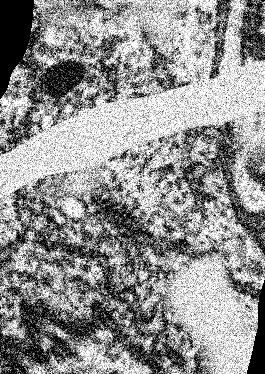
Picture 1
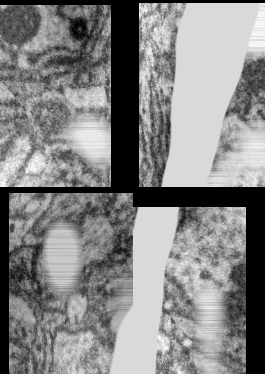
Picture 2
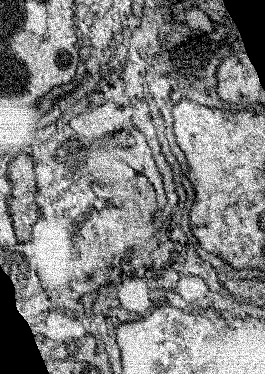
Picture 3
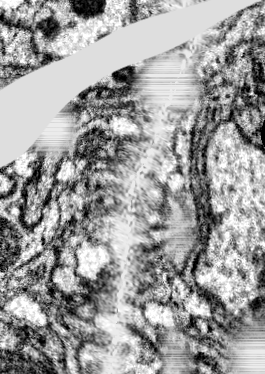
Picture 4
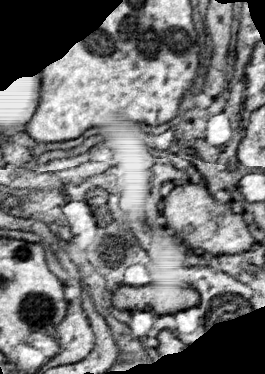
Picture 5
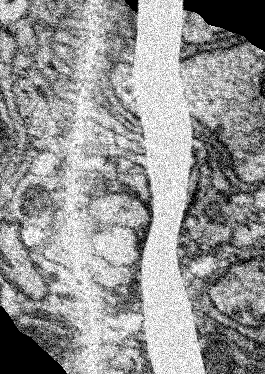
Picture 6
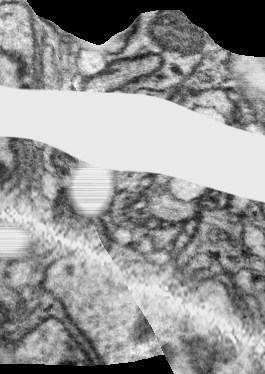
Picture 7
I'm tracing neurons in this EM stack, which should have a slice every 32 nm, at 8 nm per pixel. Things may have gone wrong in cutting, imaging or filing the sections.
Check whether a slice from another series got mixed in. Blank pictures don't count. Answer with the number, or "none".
1

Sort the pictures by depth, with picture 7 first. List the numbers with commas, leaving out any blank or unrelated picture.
7, 6, 4, 5, 2, 3

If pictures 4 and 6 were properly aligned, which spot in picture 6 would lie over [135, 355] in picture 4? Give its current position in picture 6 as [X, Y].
[260, 275]

